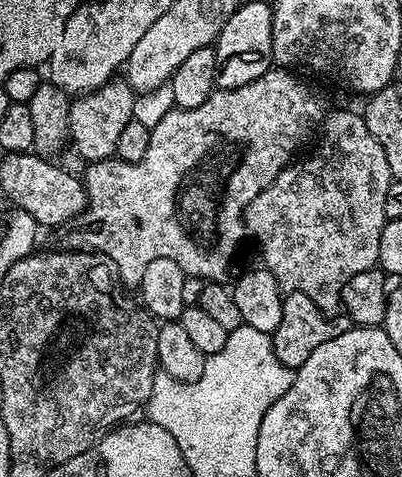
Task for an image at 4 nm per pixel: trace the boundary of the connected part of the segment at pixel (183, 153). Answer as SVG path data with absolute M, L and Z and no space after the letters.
M272 68L266 70L257 80L245 84L241 88L232 90L216 89L200 107L189 108L188 110L173 109L161 120L161 124L151 127L149 136L149 149L146 150L145 156L136 162L122 162L117 157L106 158L100 162L92 162L86 167L87 171L81 174L81 181L84 189L87 190L87 209L75 219L73 225L66 231L62 245L68 250L94 250L97 254L104 254L110 262L115 263L117 267L117 278L120 283L123 282L131 288L138 287L141 276L145 272L145 267L153 260L168 258L175 263L181 264L184 274L192 279L203 278L204 283L222 282L226 283L227 273L231 270L231 261L235 258L235 253L239 250L239 245L245 239L245 227L243 225L243 214L249 208L249 204L277 176L291 165L296 157L295 149L302 144L307 138L307 133L311 129L316 129L317 123L324 117L325 109L321 103L315 99L315 94L302 82L302 77L296 76L292 71L286 68Z

